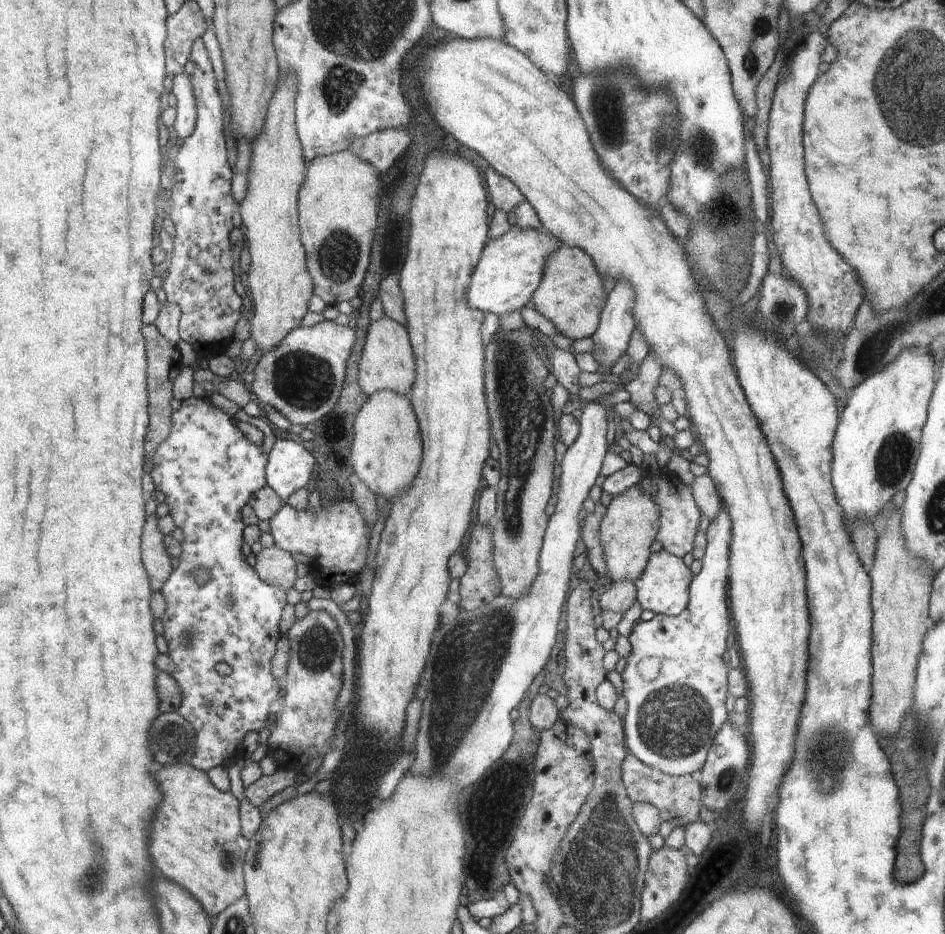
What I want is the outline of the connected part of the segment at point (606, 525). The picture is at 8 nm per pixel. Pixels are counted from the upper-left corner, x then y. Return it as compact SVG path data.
M636 485L628 487L612 499L603 516L600 542L613 583L623 580L636 583L642 576L651 558L650 546L657 538L656 530L661 526L658 524L658 516L661 516L661 510L656 500L652 500Z

